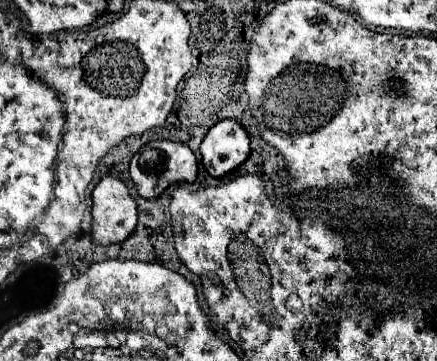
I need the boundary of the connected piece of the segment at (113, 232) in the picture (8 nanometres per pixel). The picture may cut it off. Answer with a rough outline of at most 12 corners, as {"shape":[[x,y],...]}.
{"shape":[[105,174],[91,198],[95,244],[117,244],[137,226],[137,202]]}

